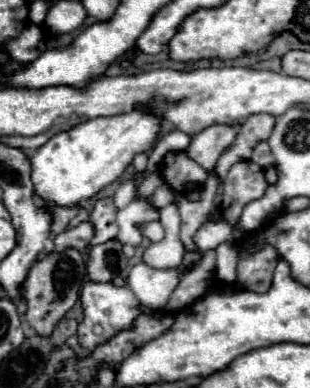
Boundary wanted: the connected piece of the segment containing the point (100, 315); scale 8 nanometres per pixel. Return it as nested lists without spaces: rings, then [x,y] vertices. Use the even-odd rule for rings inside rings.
[[[86,282],[82,286],[82,306],[84,306],[84,320],[78,326],[78,340],[84,348],[94,348],[110,340],[118,330],[130,328],[134,318],[140,314],[140,302],[128,286],[114,286],[110,282]],[[94,326],[102,326],[102,332],[94,332]]]

